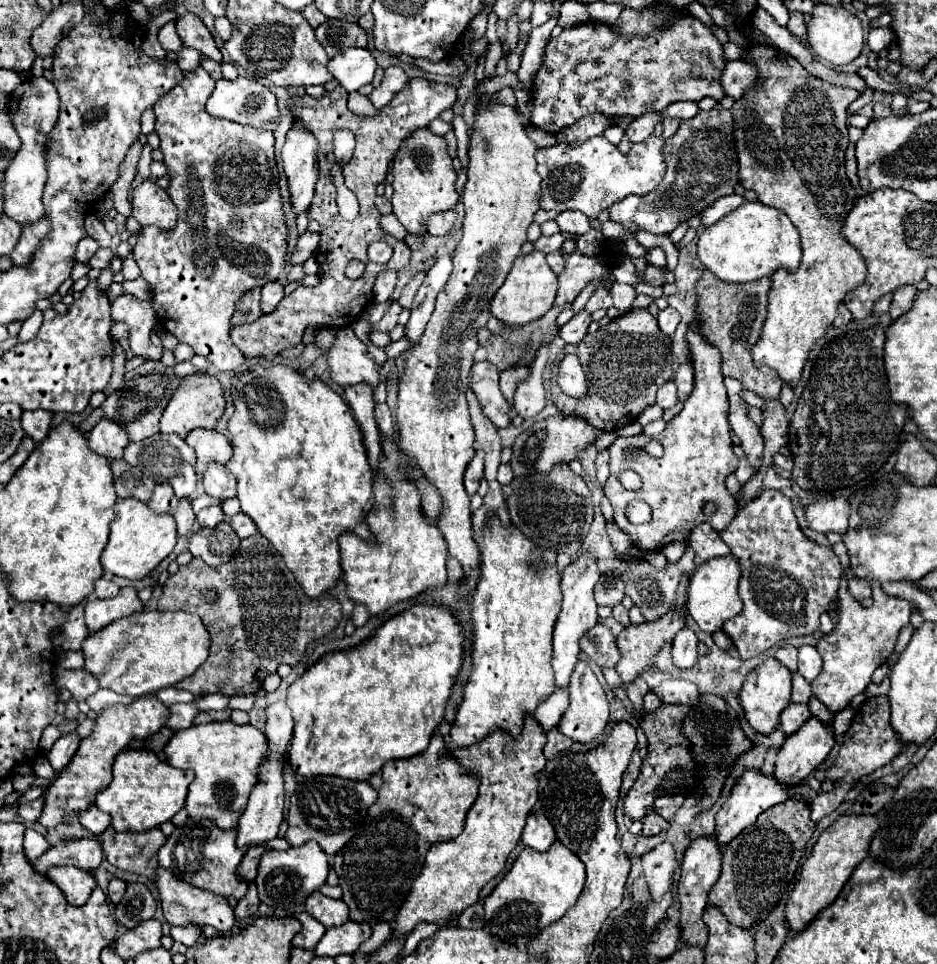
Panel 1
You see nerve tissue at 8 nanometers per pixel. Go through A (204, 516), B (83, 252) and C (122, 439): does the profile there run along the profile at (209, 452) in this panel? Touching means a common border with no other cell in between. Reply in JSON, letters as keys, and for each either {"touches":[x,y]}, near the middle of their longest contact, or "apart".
{"A":"apart","B":"apart","C":"apart"}

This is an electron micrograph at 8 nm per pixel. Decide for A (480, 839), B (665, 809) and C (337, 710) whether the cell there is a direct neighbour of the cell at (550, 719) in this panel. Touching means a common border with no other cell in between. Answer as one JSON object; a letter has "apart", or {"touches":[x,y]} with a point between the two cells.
{"A":{"touches":[538,723]},"B":"apart","C":"apart"}

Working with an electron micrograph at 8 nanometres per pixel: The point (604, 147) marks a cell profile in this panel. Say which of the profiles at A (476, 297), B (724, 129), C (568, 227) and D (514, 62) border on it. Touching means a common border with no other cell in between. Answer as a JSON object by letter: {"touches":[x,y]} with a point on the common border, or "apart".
{"A":{"touches":[540,177]},"B":{"touches":[654,188]},"C":{"touches":[574,210]},"D":"apart"}

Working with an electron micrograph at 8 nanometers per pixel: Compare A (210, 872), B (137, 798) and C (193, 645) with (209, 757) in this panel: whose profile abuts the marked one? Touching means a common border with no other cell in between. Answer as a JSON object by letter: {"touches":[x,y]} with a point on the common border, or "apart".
{"A":{"touches":[212,821]},"B":{"touches":[183,770]},"C":"apart"}

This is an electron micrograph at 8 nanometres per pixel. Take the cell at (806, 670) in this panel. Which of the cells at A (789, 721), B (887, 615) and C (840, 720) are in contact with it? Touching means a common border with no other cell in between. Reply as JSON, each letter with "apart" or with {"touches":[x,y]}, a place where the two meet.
{"A":"apart","B":{"touches":[822,661]},"C":"apart"}

